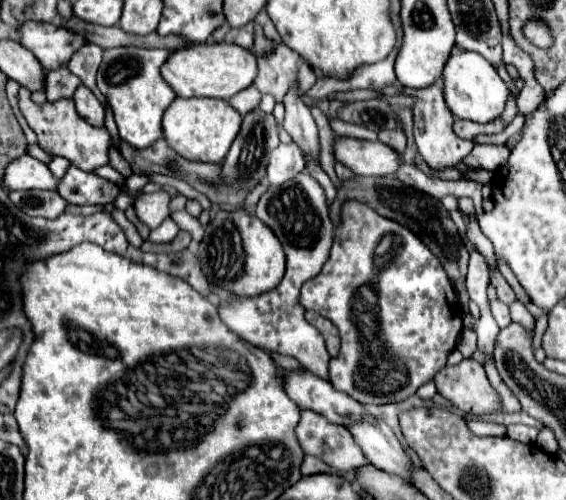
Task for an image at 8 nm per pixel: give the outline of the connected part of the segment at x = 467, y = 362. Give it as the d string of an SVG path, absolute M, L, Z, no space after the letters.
M464 359L454 367L444 367L434 377L438 393L454 407L472 415L502 413L500 395L490 385L484 367L476 359Z

